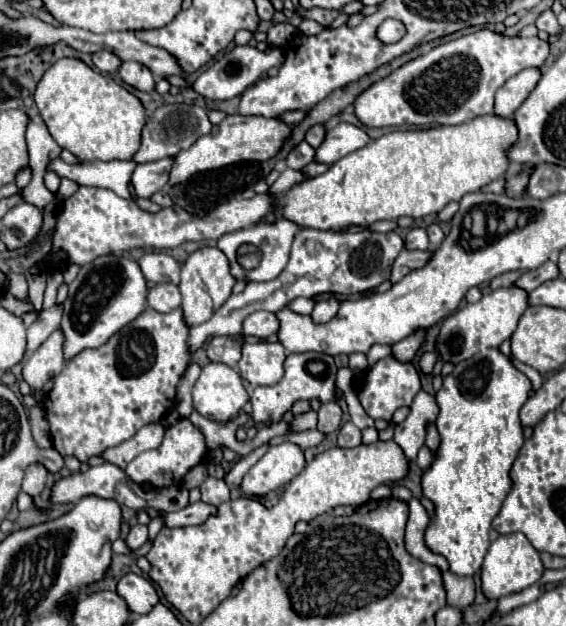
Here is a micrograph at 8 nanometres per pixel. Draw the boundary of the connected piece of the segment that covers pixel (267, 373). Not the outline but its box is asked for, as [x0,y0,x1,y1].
[239,342,287,386]

